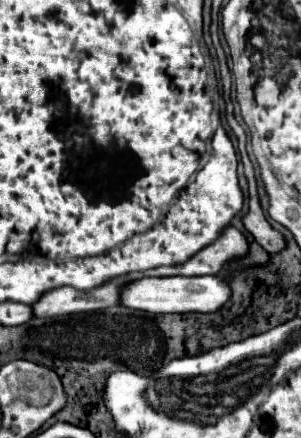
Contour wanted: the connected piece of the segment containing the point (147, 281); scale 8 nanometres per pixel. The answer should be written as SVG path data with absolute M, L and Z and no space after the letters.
M172 276L172 278L140 278L120 288L120 306L148 312L148 314L188 314L188 312L216 312L230 298L226 280L218 276Z

